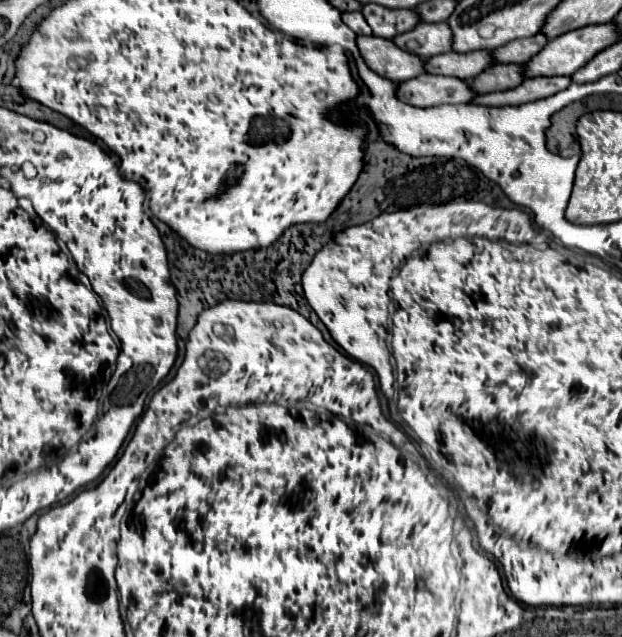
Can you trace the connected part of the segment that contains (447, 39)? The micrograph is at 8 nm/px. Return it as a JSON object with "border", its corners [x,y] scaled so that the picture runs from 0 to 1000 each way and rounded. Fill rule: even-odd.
{"border":[[[674,36],[664,49],[638,55],[632,68],[674,89],[696,89],[725,80],[728,49],[719,36]]]}

